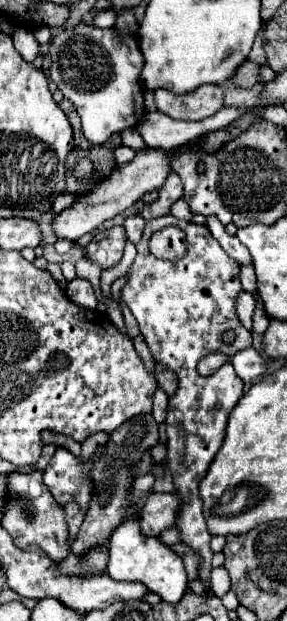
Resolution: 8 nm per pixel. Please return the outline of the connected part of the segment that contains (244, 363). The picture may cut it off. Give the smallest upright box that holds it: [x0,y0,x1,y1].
[231,349,267,381]

